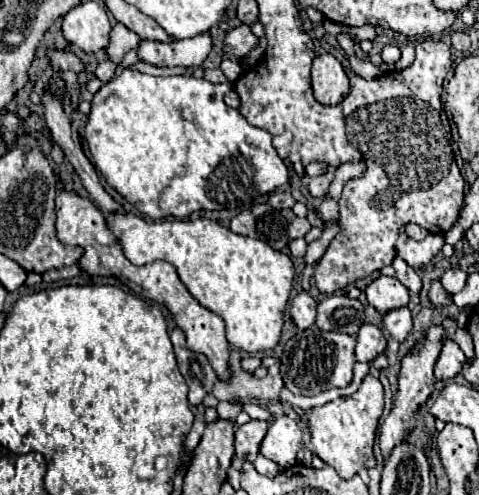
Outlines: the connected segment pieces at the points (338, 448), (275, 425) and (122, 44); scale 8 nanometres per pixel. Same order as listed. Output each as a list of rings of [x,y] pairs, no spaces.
[[[366,375],[354,395],[338,397],[334,401],[328,401],[326,405],[314,407],[308,421],[314,455],[318,455],[324,463],[334,467],[342,479],[350,479],[364,467],[366,469],[374,467],[376,459],[372,453],[372,445],[382,409],[384,409],[384,387],[374,375]]]
[[[288,415],[278,417],[268,427],[268,433],[260,445],[260,453],[272,459],[282,469],[292,467],[296,463],[296,453],[302,447],[302,431],[298,423]]]
[[[116,23],[114,29],[112,29],[112,39],[110,39],[110,45],[106,47],[106,53],[110,55],[110,59],[114,63],[120,63],[122,57],[128,51],[132,51],[132,49],[136,49],[140,45],[140,41],[142,39],[134,31],[130,31],[128,27],[124,27],[122,23]]]

